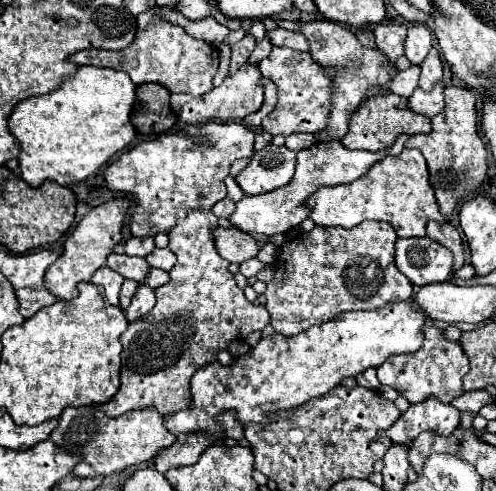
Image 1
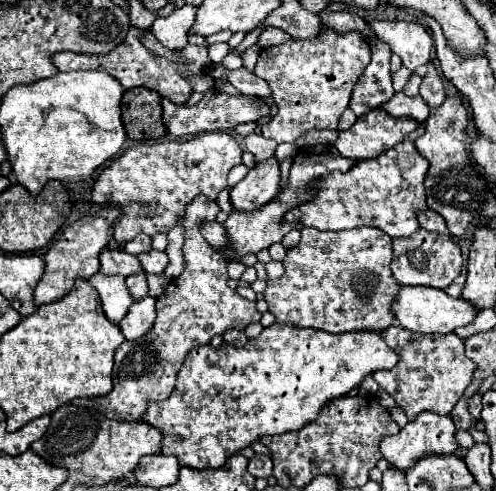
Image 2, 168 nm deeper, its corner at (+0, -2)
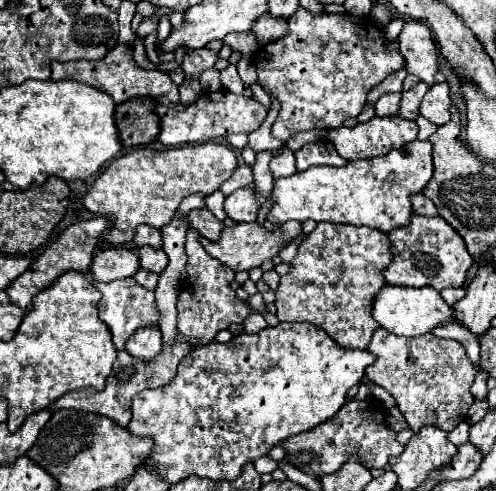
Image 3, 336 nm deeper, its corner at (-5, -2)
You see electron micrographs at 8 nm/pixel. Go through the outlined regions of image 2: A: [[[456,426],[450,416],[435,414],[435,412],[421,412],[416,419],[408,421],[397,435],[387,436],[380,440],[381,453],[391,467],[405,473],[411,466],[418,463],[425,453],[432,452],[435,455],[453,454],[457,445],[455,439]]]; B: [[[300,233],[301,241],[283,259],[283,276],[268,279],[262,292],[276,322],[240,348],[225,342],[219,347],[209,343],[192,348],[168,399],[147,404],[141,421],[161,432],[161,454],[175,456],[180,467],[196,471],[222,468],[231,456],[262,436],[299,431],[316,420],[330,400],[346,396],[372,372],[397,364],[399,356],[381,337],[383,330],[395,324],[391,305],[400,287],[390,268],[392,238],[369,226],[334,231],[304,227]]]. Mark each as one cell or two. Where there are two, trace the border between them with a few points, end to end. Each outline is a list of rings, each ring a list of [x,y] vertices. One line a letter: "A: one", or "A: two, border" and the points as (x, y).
A: one
B: two, border (276, 321), (291, 322), (300, 327), (313, 327), (330, 333), (364, 330), (380, 333)

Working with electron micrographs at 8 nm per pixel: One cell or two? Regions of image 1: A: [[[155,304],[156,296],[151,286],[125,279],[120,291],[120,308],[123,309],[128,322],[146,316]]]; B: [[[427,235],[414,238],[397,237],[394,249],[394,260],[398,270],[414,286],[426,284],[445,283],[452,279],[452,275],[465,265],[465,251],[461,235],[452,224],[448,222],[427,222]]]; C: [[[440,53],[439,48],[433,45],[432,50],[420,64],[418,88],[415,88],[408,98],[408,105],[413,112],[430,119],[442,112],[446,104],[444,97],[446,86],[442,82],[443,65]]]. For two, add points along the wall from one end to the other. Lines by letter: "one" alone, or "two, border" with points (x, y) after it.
A: two, border (139, 283), (130, 297), (128, 306), (123, 310)
B: two, border (426, 236), (434, 239), (450, 252), (453, 259), (451, 269), (453, 273)
C: two, border (441, 81), (438, 80), (429, 90), (418, 87)

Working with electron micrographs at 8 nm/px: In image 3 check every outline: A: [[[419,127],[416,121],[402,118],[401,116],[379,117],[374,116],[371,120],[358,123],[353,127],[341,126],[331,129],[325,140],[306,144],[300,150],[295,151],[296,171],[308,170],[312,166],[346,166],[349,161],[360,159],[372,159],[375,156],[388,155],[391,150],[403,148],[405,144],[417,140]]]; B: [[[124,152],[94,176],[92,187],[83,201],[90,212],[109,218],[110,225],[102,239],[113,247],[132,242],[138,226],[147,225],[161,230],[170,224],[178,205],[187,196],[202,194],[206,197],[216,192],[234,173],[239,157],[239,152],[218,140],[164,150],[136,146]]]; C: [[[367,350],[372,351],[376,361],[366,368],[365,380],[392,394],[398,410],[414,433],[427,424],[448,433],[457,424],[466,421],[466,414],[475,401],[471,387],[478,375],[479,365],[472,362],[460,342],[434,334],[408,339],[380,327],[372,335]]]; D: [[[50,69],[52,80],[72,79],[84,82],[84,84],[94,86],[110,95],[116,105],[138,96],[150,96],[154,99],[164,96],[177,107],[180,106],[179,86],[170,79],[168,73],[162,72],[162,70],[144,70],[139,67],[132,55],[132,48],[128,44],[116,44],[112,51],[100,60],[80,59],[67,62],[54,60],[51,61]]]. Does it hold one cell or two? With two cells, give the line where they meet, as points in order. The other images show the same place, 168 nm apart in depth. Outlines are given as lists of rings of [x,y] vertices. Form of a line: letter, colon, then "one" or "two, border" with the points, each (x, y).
A: two, border (328, 138), (336, 151), (349, 160)
B: one
C: one
D: one

